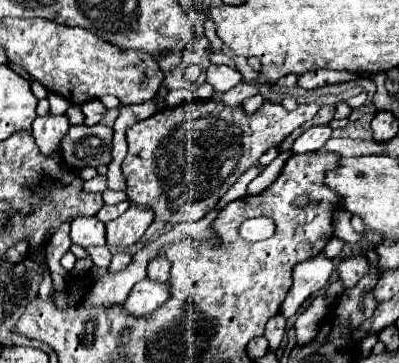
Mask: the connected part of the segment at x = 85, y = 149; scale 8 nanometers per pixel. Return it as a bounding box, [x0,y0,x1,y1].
[62,125,112,167]

